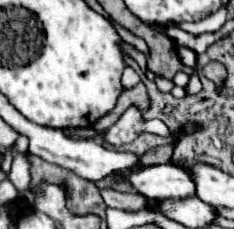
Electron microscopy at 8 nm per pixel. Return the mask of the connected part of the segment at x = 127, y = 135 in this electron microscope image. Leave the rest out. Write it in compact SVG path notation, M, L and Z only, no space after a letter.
M132 105L124 111L124 115L114 123L116 127L110 127L106 133L96 135L96 141L102 143L110 143L110 145L124 145L124 143L132 143L136 137L142 132L150 132L156 135L168 135L168 129L162 121L154 119L154 121L144 121L142 112L137 106Z

